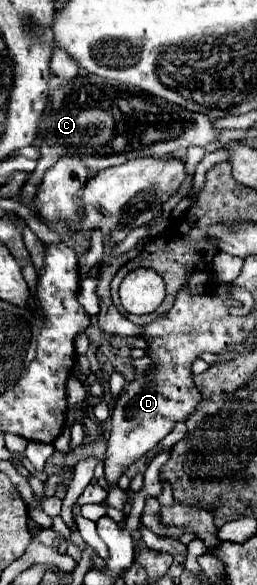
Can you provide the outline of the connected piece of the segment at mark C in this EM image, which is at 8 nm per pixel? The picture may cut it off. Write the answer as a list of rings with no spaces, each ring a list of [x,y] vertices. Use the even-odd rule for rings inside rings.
[[[87,74],[87,76],[75,76],[73,80],[65,82],[63,86],[55,88],[49,94],[49,102],[47,108],[43,112],[41,118],[41,146],[39,146],[39,160],[37,160],[37,168],[29,174],[29,180],[25,182],[25,186],[19,192],[19,202],[31,202],[33,194],[43,178],[43,174],[59,160],[63,158],[69,150],[79,150],[79,158],[87,164],[87,168],[91,172],[99,172],[105,170],[109,166],[121,164],[125,160],[133,160],[133,158],[141,158],[141,156],[153,156],[153,154],[171,154],[189,146],[207,146],[209,142],[215,142],[219,138],[221,130],[215,128],[213,120],[205,114],[199,112],[191,112],[185,110],[177,104],[169,104],[163,98],[145,94],[141,90],[137,92],[121,92],[119,86],[115,82],[97,78],[95,74]],[[89,130],[95,130],[93,136],[89,136]]]

